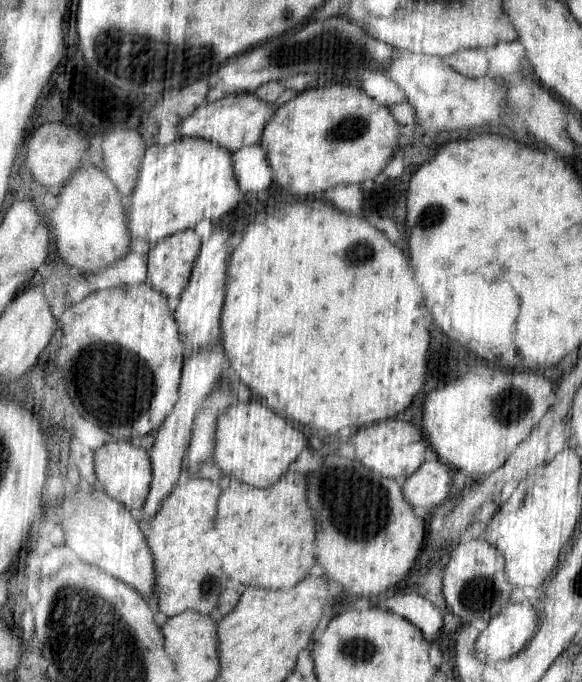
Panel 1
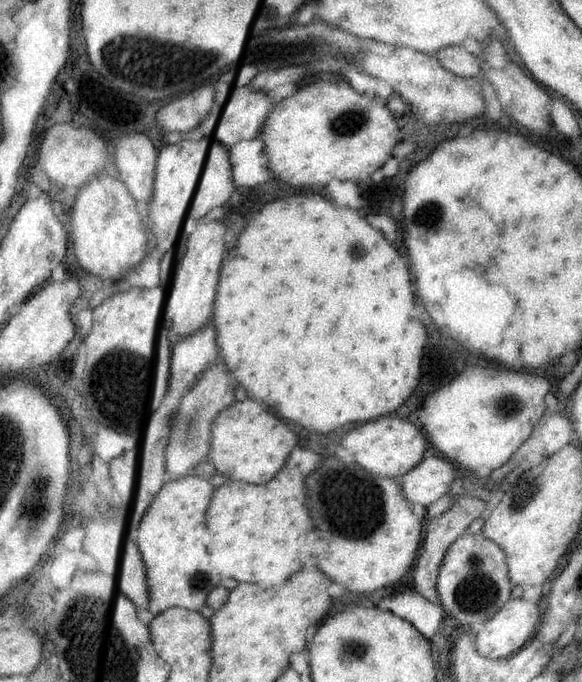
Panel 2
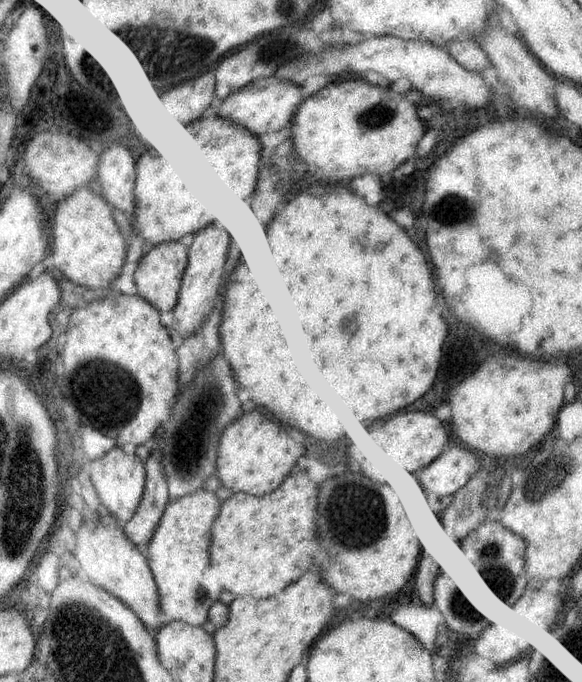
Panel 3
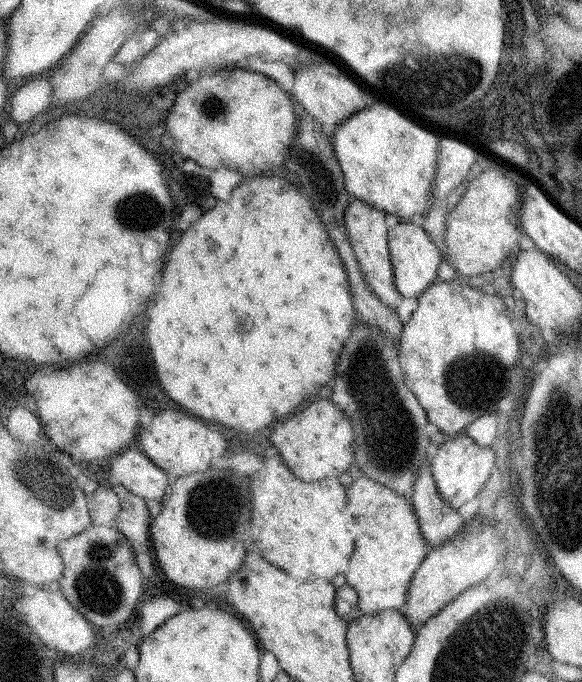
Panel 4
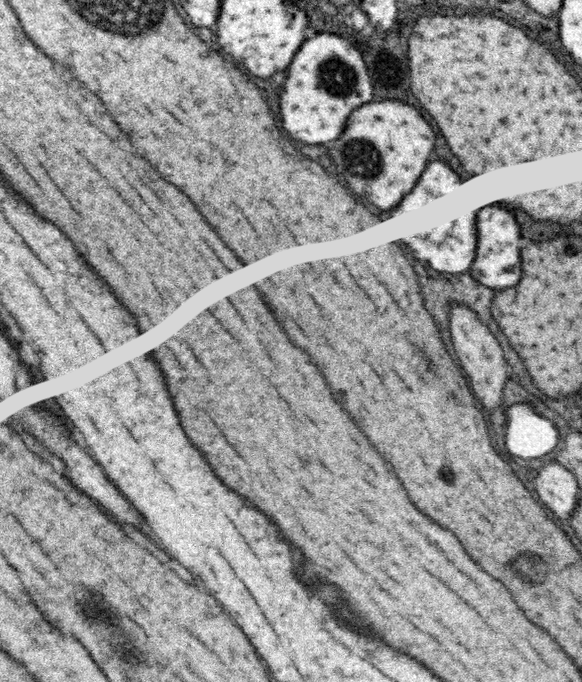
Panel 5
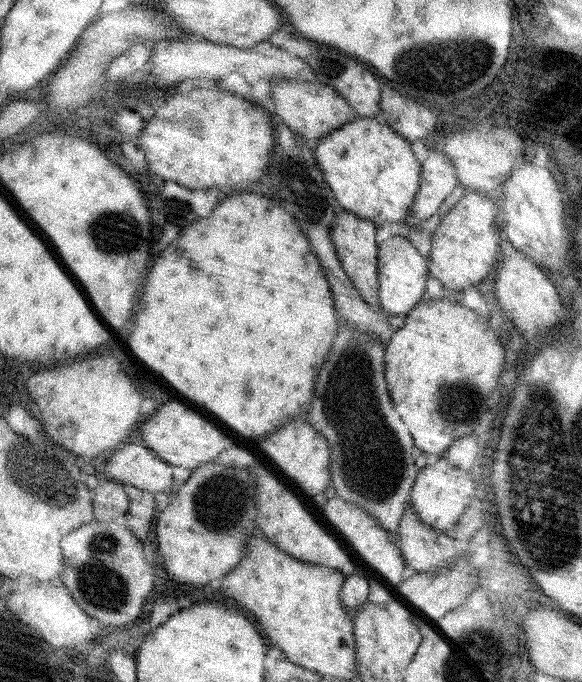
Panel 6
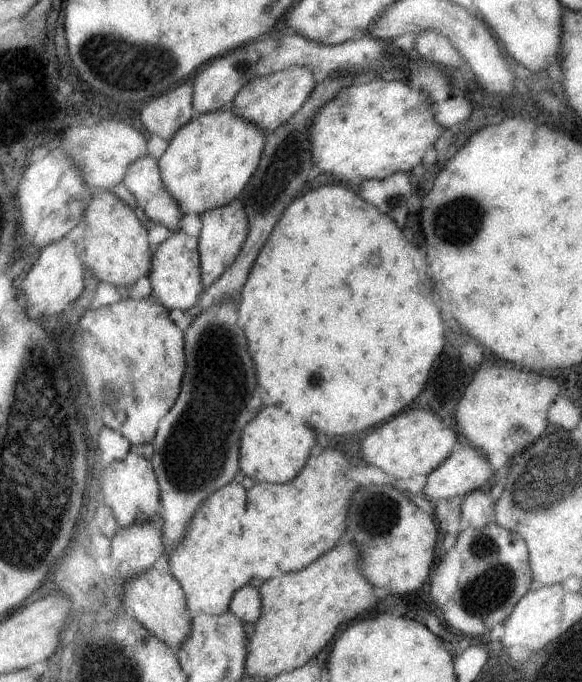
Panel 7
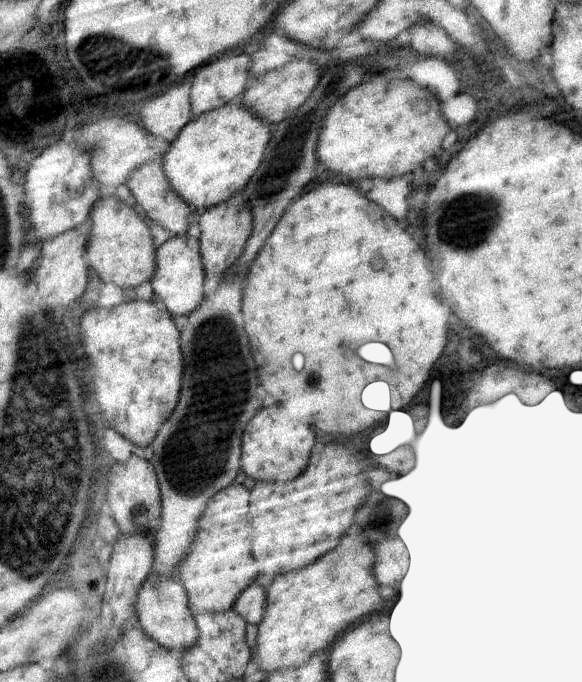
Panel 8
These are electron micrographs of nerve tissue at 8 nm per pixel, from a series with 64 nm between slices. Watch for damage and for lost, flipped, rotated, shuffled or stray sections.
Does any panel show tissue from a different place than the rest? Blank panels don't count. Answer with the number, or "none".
5

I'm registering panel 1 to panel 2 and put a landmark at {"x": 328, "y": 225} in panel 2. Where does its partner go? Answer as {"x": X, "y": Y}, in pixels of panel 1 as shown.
{"x": 335, "y": 227}

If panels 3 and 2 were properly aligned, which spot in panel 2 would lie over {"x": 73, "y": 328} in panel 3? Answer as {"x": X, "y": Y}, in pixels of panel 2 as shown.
{"x": 97, "y": 325}

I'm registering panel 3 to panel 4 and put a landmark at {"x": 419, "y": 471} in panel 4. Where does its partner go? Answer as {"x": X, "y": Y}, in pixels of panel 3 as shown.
{"x": 159, "y": 486}

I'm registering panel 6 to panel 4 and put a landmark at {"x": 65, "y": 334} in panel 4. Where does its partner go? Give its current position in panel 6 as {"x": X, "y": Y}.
{"x": 71, "y": 332}

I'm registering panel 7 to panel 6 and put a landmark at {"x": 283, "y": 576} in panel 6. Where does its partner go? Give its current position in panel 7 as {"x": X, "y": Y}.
{"x": 310, "y": 587}

